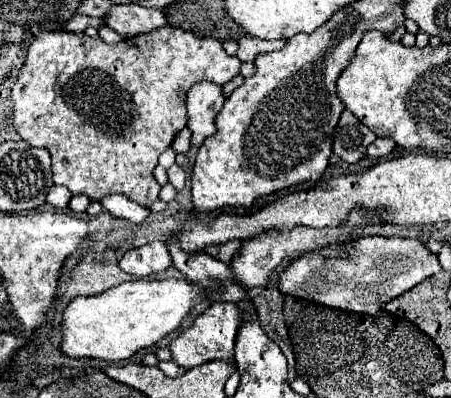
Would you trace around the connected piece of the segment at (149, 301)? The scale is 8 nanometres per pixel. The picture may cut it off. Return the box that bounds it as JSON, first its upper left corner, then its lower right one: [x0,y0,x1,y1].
[62,279,206,361]

